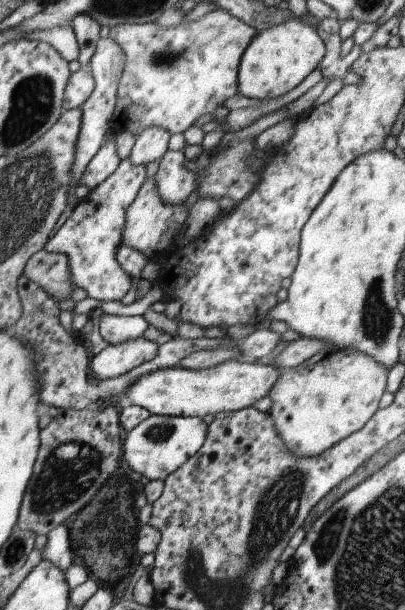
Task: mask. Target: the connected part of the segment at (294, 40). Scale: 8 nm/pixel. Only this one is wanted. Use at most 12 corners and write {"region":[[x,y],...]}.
{"region":[[301,19],[257,33],[243,52],[238,91],[281,98],[326,53]]}

